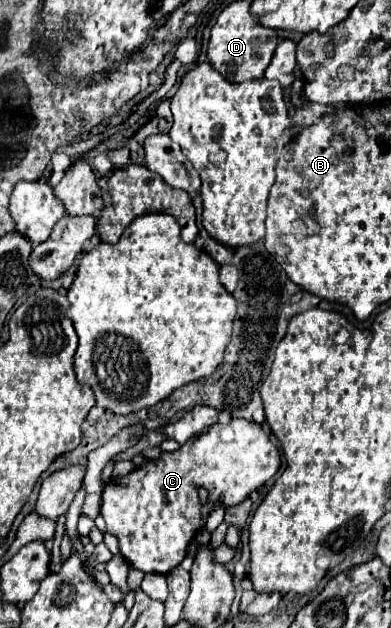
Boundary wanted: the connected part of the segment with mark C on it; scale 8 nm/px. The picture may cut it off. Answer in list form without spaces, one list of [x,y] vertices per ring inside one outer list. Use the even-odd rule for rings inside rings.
[[[232,418],[228,424],[210,426],[206,432],[188,440],[176,452],[162,452],[158,460],[148,460],[148,464],[144,464],[142,468],[136,468],[126,476],[110,478],[102,492],[100,514],[106,520],[106,532],[118,538],[122,556],[134,568],[142,572],[168,574],[184,560],[190,540],[204,524],[208,510],[214,502],[220,502],[224,506],[240,504],[244,498],[250,496],[252,490],[258,490],[264,482],[268,482],[278,472],[278,468],[280,468],[280,450],[272,440],[272,434],[264,432],[264,428],[252,420]],[[198,486],[210,492],[210,500],[206,506],[200,506],[196,492]]]

